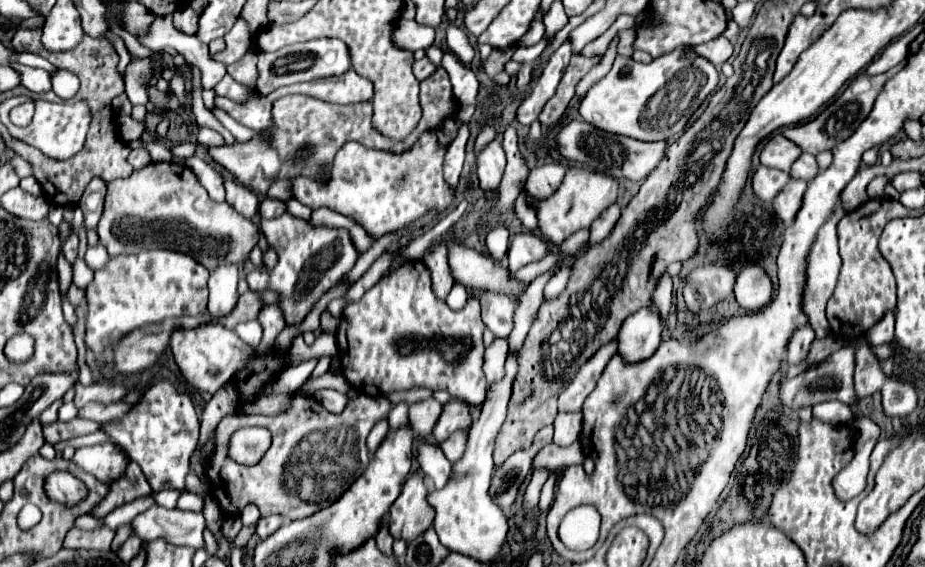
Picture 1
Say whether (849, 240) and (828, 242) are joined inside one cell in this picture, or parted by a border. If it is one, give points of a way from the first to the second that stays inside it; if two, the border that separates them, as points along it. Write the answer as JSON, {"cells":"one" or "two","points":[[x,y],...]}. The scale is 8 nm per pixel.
{"cells":"two","points":[[828,322],[825,306],[828,304],[829,298],[836,288],[841,269],[837,226],[844,218],[844,215],[849,212]]}

